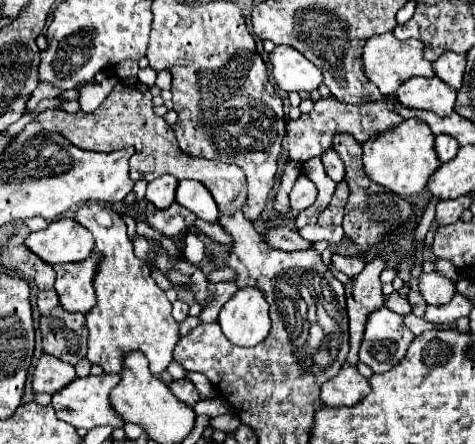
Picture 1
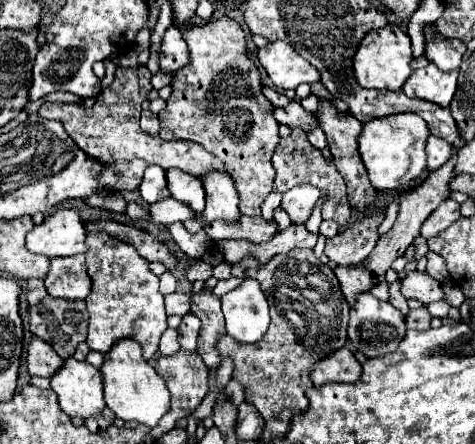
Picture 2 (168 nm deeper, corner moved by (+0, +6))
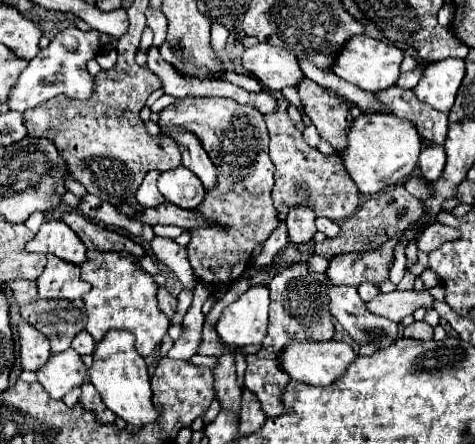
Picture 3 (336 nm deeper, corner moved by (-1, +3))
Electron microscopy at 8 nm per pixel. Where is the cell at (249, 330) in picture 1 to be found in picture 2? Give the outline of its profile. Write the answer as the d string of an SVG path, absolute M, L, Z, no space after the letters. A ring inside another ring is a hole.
M244 279L234 291L222 295L226 333L240 343L256 343L270 325L268 301L256 279Z

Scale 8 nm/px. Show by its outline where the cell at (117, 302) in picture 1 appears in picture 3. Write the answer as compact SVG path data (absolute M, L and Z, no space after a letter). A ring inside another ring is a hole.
M87 252L87 262L81 264L81 278L93 286L91 292L83 296L87 310L85 330L93 336L93 340L99 342L107 330L125 328L125 324L131 324L129 330L135 336L135 350L143 358L151 356L169 328L169 318L157 308L157 284L151 274L143 272L133 256L123 256L117 252Z

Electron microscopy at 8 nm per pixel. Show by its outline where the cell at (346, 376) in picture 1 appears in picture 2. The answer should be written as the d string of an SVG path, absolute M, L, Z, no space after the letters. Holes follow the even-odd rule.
M342 347L338 353L332 353L314 365L310 377L314 387L322 387L326 383L356 383L362 377L362 365L350 349Z

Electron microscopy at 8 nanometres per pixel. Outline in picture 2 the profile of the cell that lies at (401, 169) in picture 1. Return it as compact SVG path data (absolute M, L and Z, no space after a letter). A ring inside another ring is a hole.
M400 113L382 119L364 123L364 129L358 137L358 151L366 165L370 183L380 191L390 191L406 187L408 183L420 179L426 171L426 139L430 131L422 117L414 113Z

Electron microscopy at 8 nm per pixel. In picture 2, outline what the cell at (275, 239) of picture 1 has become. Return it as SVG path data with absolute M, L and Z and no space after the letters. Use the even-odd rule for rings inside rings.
M242 215L238 225L226 225L226 221L214 221L204 229L212 239L248 239L252 243L266 243L278 235L278 225L264 217Z

